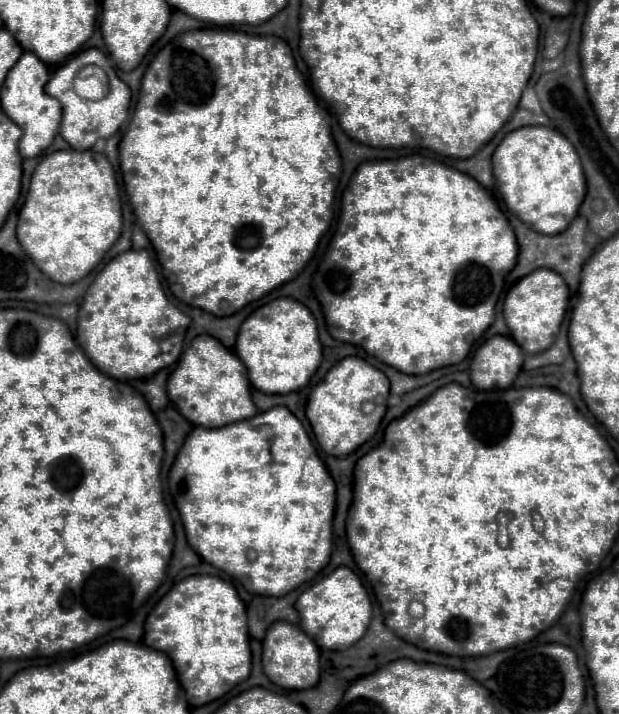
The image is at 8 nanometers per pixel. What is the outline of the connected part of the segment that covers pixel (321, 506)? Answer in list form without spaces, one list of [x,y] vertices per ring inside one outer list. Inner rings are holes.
[[[285,406],[221,428],[197,426],[185,438],[175,458],[169,472],[169,490],[181,512],[189,546],[205,562],[237,578],[253,594],[285,596],[299,584],[315,578],[329,562],[335,480],[319,460],[303,424]]]

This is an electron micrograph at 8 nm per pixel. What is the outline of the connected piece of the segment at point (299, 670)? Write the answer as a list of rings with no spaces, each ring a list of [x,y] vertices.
[[[275,622],[263,642],[263,670],[269,680],[287,690],[313,688],[319,682],[319,648],[311,638],[289,622]]]

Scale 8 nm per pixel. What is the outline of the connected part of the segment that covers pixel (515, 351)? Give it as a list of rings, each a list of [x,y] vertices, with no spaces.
[[[509,336],[489,338],[473,356],[471,382],[477,390],[507,390],[523,364],[523,352]]]

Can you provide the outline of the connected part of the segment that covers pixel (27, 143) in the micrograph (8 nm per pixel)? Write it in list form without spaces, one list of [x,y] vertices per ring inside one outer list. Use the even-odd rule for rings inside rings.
[[[25,52],[19,62],[9,70],[3,90],[1,90],[1,110],[23,130],[19,152],[23,158],[35,158],[39,156],[55,138],[61,122],[61,102],[57,98],[51,98],[45,94],[45,84],[49,80],[49,70],[35,54]]]

